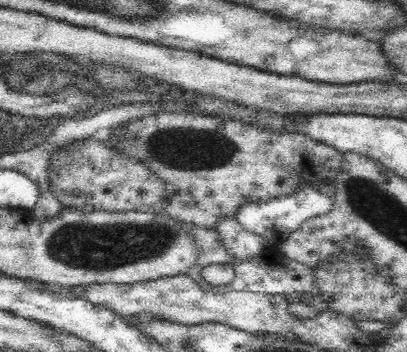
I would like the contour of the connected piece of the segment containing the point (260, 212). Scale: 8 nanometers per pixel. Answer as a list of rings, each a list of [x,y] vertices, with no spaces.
[[[302,185],[298,193],[290,195],[290,197],[280,197],[280,199],[270,199],[262,203],[242,203],[236,221],[239,225],[244,226],[248,231],[254,232],[256,235],[262,237],[269,242],[284,243],[288,236],[297,229],[302,227],[302,223],[306,223],[308,219],[326,215],[334,209],[334,199],[328,195],[322,195],[319,191],[309,187],[309,185]]]

